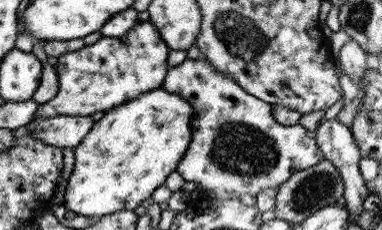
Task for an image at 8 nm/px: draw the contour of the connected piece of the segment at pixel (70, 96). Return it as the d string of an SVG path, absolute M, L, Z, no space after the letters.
M147 20L138 21L120 37L99 37L93 44L84 44L79 50L58 56L56 67L54 67L59 88L57 94L49 102L37 106L30 122L33 123L35 119L47 119L58 115L91 117L91 114L95 112L109 111L119 104L137 98L141 94L159 89L168 69L165 64L168 51L169 48L162 41L158 30Z

